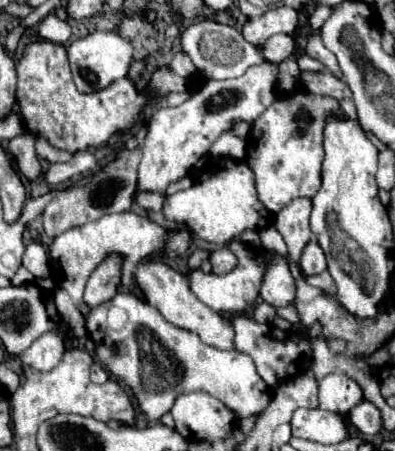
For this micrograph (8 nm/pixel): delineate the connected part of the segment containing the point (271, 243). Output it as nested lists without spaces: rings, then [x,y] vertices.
[[[268,225],[261,229],[259,235],[263,247],[267,251],[275,251],[278,255],[281,255],[287,260],[287,246],[282,237],[279,237],[279,232],[275,229],[273,225]]]

